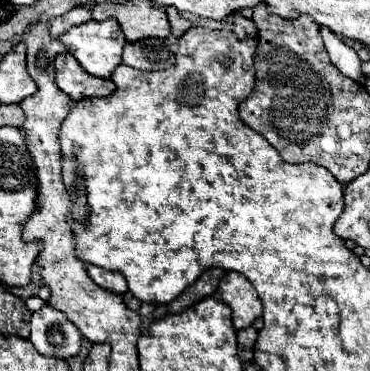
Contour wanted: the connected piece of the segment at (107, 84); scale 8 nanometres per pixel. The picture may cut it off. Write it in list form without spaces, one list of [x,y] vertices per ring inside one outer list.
[[[61,53],[55,57],[55,71],[57,85],[75,101],[85,97],[107,97],[115,91],[115,83],[111,79],[89,75],[71,53]]]

